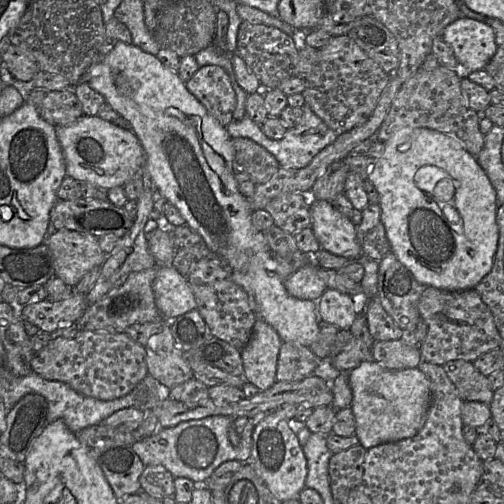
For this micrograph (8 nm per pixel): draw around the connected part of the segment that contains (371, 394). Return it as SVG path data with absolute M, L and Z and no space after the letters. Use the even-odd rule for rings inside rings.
M365 360L348 372L348 379L353 395L350 408L356 420L355 435L366 449L411 438L424 425L431 404L431 384L418 367L389 369L375 360Z

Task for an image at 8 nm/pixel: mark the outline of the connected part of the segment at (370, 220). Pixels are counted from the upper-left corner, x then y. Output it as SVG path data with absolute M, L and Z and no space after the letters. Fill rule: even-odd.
M369 204L362 210L362 221L356 227L356 234L364 258L380 262L391 251L385 227L381 221L379 204Z

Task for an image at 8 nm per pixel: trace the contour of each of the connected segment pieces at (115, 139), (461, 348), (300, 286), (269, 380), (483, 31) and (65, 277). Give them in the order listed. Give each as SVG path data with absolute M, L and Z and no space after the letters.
M83 115L67 126L56 126L56 134L66 163L67 176L109 190L124 186L139 170L145 168L145 151L133 131L118 127L98 115Z
M427 287L420 297L418 310L420 318L428 327L425 340L418 344L422 360L426 362L442 366L454 360L473 362L480 355L500 346L501 337L495 325L493 315L475 288L462 291L447 291Z
M305 264L284 280L287 292L298 299L319 299L328 288L318 275L318 265Z
M257 317L250 339L241 350L246 381L260 390L270 388L277 381L276 369L282 343L277 331Z
M466 17L449 24L441 37L452 48L466 75L484 70L498 48L491 26Z
M57 230L43 243L52 253L55 276L72 288L90 270L101 267L106 258L98 238L87 233Z

